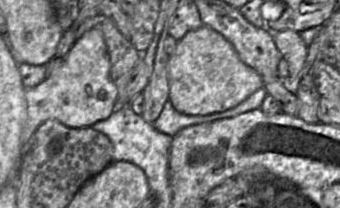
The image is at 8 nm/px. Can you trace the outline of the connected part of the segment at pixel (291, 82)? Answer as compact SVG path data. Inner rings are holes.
M269 30L269 32L274 34L275 45L289 64L290 74L288 78L283 79L283 83L293 94L297 94L301 82L301 70L307 57L307 46L296 31Z

